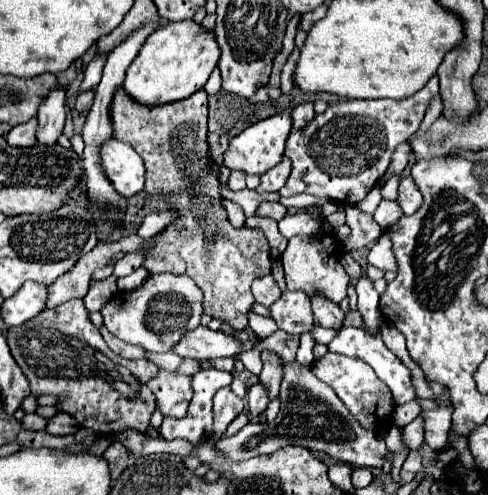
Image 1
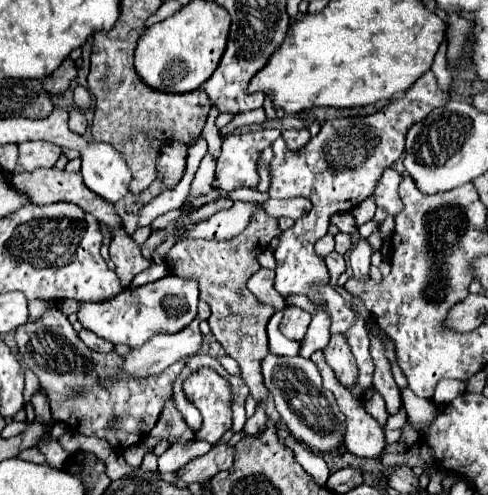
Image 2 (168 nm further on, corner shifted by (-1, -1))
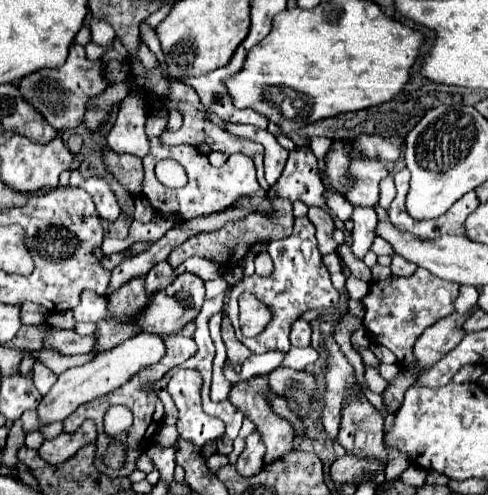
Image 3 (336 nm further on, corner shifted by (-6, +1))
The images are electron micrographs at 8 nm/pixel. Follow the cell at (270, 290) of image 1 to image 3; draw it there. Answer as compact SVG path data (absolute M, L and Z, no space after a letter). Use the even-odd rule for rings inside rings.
M259 252L255 256L255 274L261 276L261 278L267 278L273 270L273 262L271 262L271 256L267 252Z

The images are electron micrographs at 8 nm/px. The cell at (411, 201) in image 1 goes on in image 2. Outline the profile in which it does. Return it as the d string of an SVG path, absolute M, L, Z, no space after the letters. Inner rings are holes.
M386 168L382 172L382 178L380 178L376 190L372 192L372 198L374 198L376 206L386 210L390 216L396 216L398 208L402 208L402 202L398 202L398 184L400 184L400 180L402 180L402 176L396 170Z

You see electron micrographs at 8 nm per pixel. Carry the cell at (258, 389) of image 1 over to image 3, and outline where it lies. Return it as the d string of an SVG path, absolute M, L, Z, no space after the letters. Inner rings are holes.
M257 430L245 438L245 448L235 466L243 476L253 476L263 468L263 438L259 438Z

